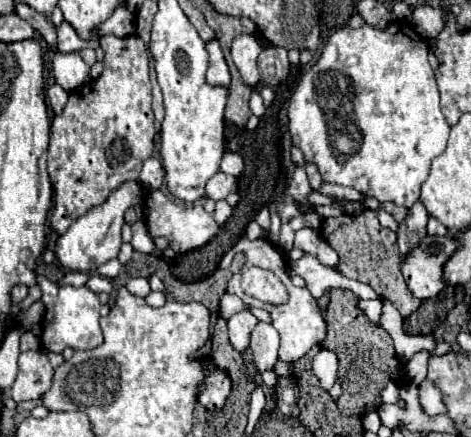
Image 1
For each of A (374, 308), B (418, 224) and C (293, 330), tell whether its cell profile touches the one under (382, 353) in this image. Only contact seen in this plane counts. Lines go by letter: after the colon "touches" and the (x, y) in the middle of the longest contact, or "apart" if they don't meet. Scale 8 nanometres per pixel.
A: touches (364, 314)
B: apart
C: touches (326, 328)

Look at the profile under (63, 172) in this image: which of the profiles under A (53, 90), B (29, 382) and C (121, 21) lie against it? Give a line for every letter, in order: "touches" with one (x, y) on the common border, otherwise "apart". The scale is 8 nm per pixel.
A: touches (62, 107)
B: apart
C: touches (117, 36)

